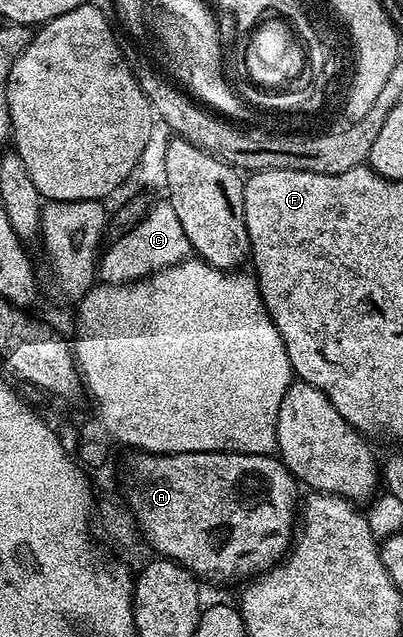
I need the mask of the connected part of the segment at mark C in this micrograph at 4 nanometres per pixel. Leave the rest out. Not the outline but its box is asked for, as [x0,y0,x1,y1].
[98,198,191,284]

